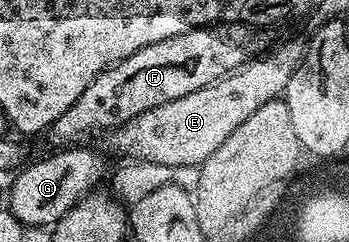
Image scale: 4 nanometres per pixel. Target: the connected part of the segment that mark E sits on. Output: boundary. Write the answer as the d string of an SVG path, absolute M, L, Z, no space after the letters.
M303 37L286 40L267 54L252 59L234 73L220 78L214 85L207 85L187 96L180 96L139 113L134 120L127 122L126 158L170 167L198 168L251 113L283 95L290 78L304 58L305 45Z

